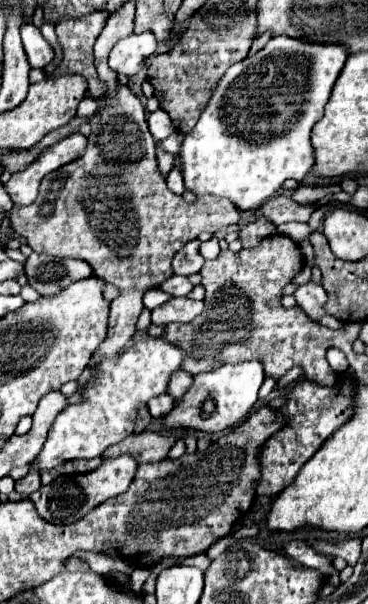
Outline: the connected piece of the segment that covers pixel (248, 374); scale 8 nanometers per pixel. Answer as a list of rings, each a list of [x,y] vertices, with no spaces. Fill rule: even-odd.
[[[256,360],[242,364],[224,364],[218,370],[196,374],[190,390],[180,400],[176,400],[174,408],[162,418],[162,426],[200,430],[208,434],[232,428],[256,404],[262,382],[264,382],[264,368]]]

